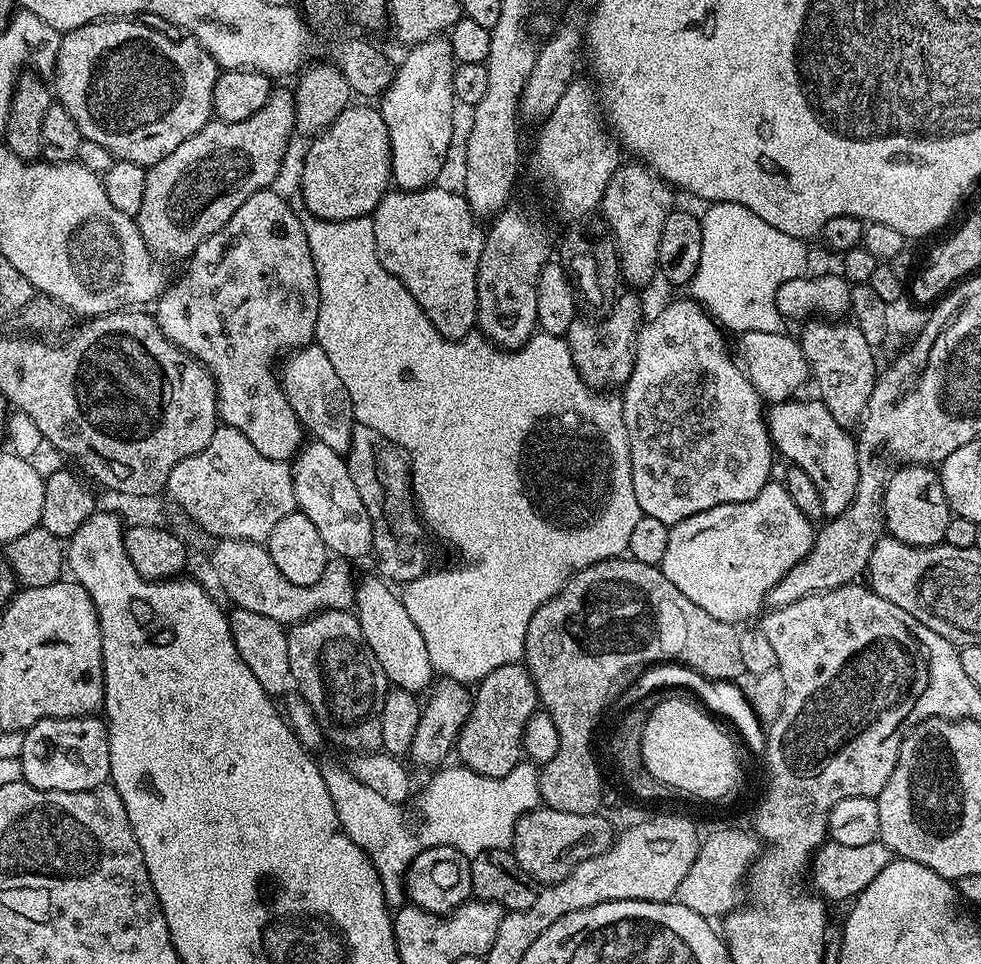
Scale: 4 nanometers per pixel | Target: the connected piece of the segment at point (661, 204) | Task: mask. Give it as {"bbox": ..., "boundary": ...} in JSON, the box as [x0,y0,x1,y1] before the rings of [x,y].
{"bbox":[599,162,674,285],"boundary":[[[624,162],[617,168],[606,186],[606,194],[600,199],[599,207],[602,219],[608,225],[612,233],[612,240],[616,244],[616,253],[620,259],[620,274],[625,285],[648,284],[652,280],[652,275],[657,275],[658,248],[661,241],[662,226],[665,225],[667,216],[674,211],[674,204],[672,204],[674,189],[672,185],[661,179],[647,165],[638,162],[632,163],[636,164]]]}

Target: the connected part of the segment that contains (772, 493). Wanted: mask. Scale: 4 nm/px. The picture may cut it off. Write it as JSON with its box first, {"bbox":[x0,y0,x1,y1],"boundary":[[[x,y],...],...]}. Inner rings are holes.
{"bbox":[659,482,814,626],"boundary":[[[770,482],[754,498],[737,504],[719,504],[710,510],[702,510],[682,522],[671,525],[666,542],[666,558],[662,558],[659,567],[710,618],[718,618],[733,626],[740,626],[756,611],[765,607],[770,590],[798,562],[806,558],[814,539],[813,521],[790,499],[783,483]]]}

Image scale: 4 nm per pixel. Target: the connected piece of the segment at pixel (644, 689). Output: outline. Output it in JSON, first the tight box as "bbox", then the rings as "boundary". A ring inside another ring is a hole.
{"bbox":[618,662,767,756],"boundary":[[[671,662],[660,665],[652,665],[652,667],[648,669],[644,669],[641,673],[639,673],[633,681],[631,681],[622,691],[621,698],[619,695],[618,704],[620,700],[621,709],[629,709],[631,707],[635,707],[640,703],[643,703],[644,699],[646,699],[650,694],[654,694],[660,690],[666,690],[668,688],[686,688],[690,690],[690,693],[693,697],[698,696],[700,698],[699,703],[713,715],[717,717],[722,716],[724,719],[728,720],[732,725],[738,728],[738,732],[741,738],[744,740],[745,744],[754,752],[756,756],[763,755],[765,742],[767,740],[766,730],[763,724],[761,724],[760,720],[757,718],[757,715],[754,714],[753,708],[749,704],[749,700],[747,698],[747,693],[733,681],[725,681],[725,680],[710,680],[698,674],[693,668],[688,668],[682,664],[673,664]]]}

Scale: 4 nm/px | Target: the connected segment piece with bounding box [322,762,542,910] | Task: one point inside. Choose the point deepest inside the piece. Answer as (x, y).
(470, 813)

